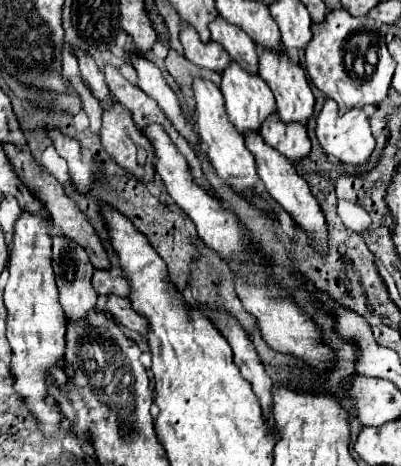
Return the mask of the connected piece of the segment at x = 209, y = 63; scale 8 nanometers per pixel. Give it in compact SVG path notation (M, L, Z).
M180 21L180 43L184 47L184 57L204 69L212 69L220 73L224 65L228 65L230 61L230 55L224 51L224 47L220 47L220 43L200 41L196 29L190 27L186 21Z

